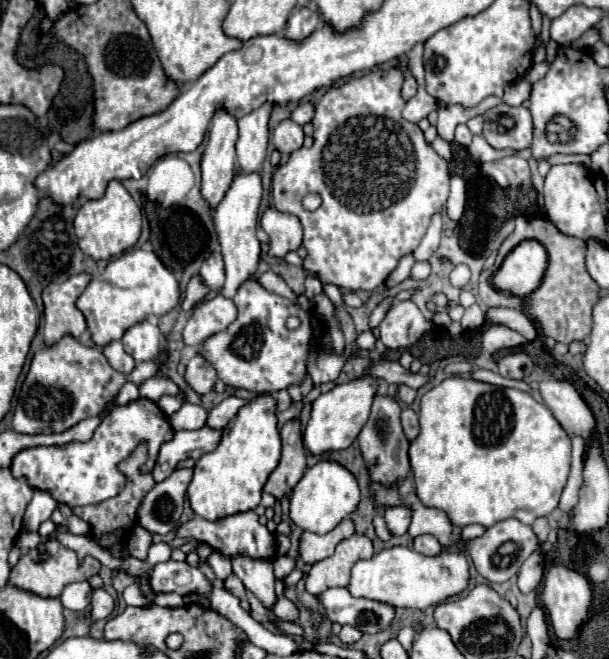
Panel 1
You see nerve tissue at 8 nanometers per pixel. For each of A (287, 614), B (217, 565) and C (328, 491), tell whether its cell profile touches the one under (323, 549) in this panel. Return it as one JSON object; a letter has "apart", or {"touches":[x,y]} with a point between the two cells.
{"A":"apart","B":"apart","C":{"touches":[327,531]}}

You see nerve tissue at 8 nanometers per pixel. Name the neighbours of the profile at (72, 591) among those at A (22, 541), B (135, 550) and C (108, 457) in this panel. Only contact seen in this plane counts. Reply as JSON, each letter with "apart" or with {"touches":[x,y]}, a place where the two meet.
{"A":"apart","B":"apart","C":"apart"}

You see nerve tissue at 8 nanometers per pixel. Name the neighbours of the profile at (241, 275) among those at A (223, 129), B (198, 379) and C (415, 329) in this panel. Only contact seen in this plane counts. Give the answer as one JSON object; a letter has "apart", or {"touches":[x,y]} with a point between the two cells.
{"A":{"touches":[226,190]},"B":"apart","C":"apart"}

